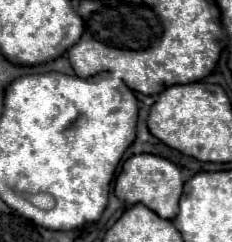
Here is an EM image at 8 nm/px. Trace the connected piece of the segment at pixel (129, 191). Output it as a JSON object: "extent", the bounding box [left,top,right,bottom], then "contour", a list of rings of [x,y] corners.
{"extent":[114,154,184,220],"contour":[[[138,154],[138,156],[130,156],[122,164],[122,170],[114,184],[114,194],[128,206],[144,204],[150,210],[154,210],[160,218],[172,220],[178,214],[178,200],[182,196],[182,186],[184,186],[182,174],[176,168],[176,164],[172,164],[170,160],[166,160],[162,156]]]}

